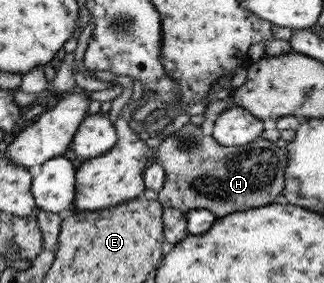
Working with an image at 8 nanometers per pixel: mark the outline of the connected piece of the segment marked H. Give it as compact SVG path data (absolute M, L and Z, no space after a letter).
M188 122L179 131L169 134L155 152L157 164L164 170L165 180L157 198L163 209L178 209L184 213L204 209L217 219L268 205L281 195L285 186L287 151L263 138L241 146L219 146L214 138L204 136L200 127Z

